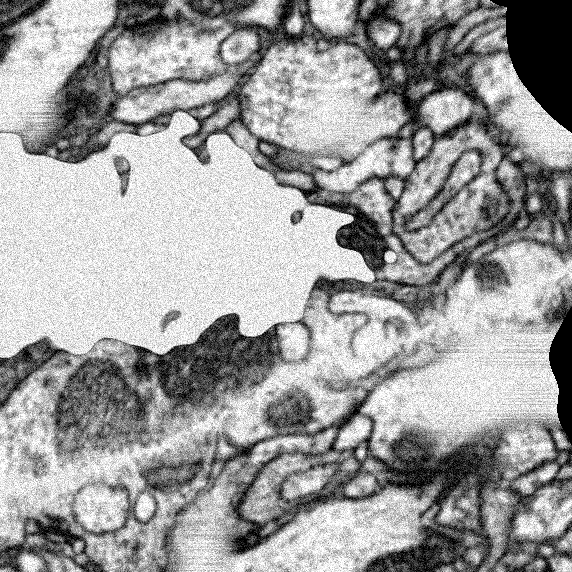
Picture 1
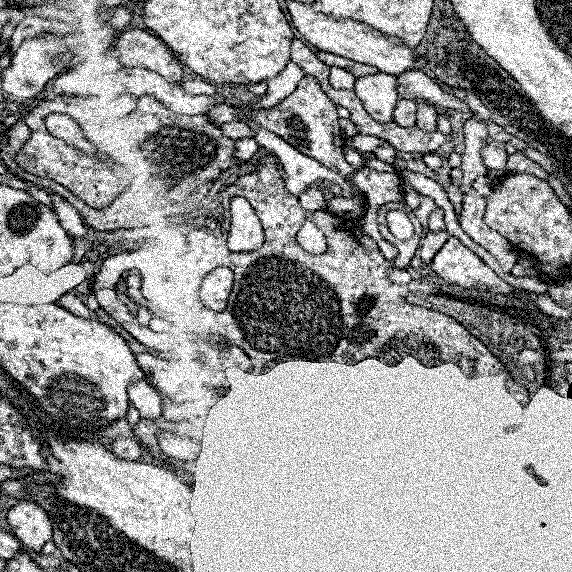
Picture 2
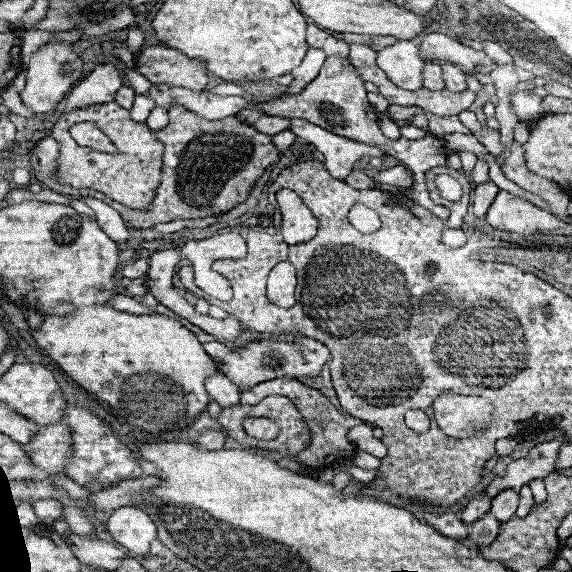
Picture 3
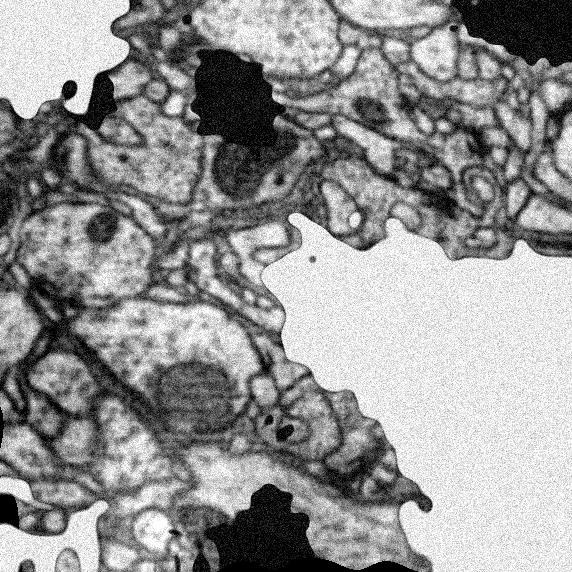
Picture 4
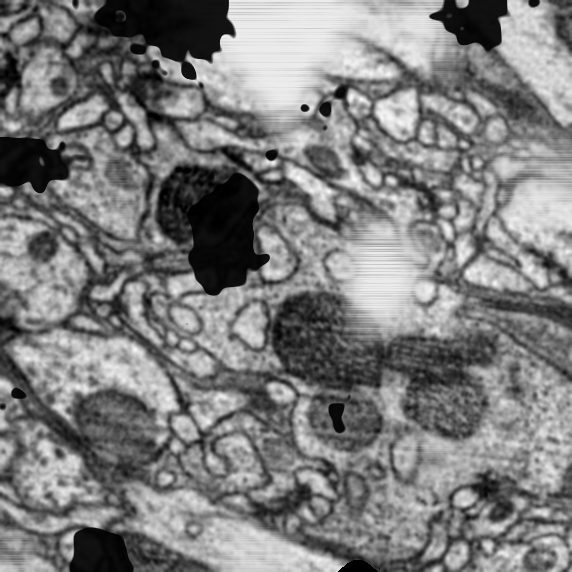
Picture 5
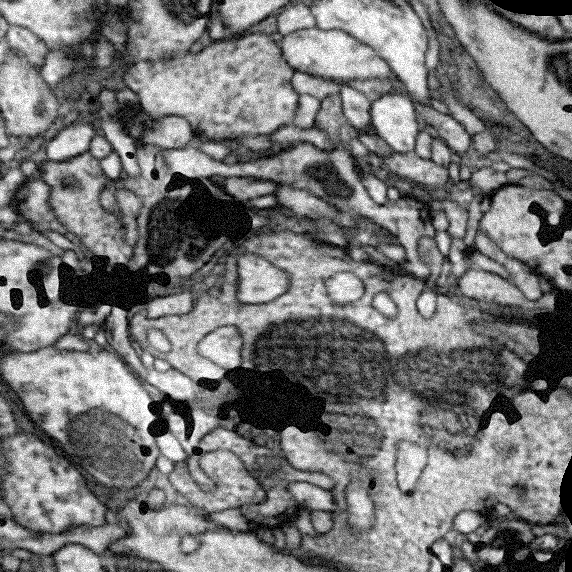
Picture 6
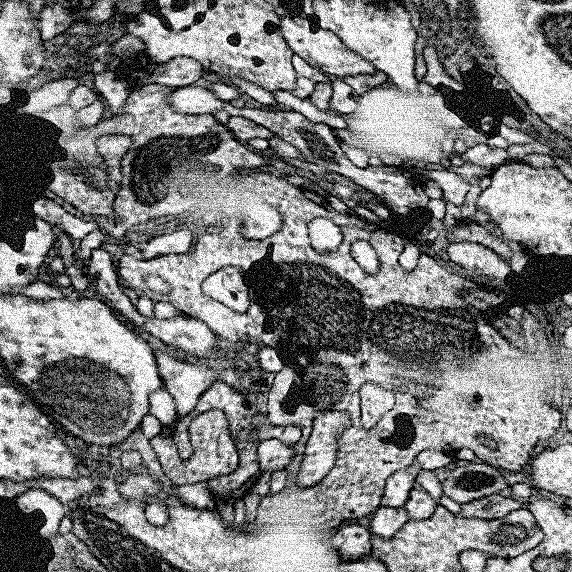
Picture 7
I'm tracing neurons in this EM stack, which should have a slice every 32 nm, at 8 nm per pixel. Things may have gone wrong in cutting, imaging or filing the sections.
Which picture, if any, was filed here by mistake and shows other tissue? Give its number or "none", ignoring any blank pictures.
none

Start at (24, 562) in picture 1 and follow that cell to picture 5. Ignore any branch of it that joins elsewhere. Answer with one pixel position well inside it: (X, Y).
(541, 513)

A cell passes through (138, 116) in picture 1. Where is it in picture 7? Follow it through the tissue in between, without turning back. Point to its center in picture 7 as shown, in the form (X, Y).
(317, 48)

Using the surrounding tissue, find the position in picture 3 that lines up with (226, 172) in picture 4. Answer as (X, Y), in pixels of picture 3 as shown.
(187, 182)

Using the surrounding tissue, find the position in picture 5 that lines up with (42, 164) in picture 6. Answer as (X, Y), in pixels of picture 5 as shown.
(49, 137)

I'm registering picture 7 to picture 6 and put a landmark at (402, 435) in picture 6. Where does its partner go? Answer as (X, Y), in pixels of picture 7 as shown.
(369, 383)

